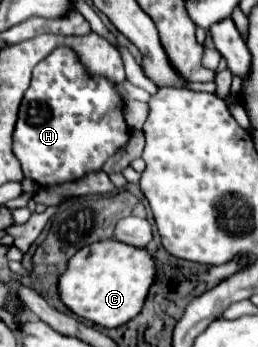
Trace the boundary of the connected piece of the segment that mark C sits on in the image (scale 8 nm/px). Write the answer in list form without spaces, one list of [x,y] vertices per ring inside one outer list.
[[[104,240],[80,248],[58,278],[58,296],[76,316],[102,328],[118,328],[132,320],[144,306],[154,280],[154,260],[144,248],[132,248],[116,240]]]

